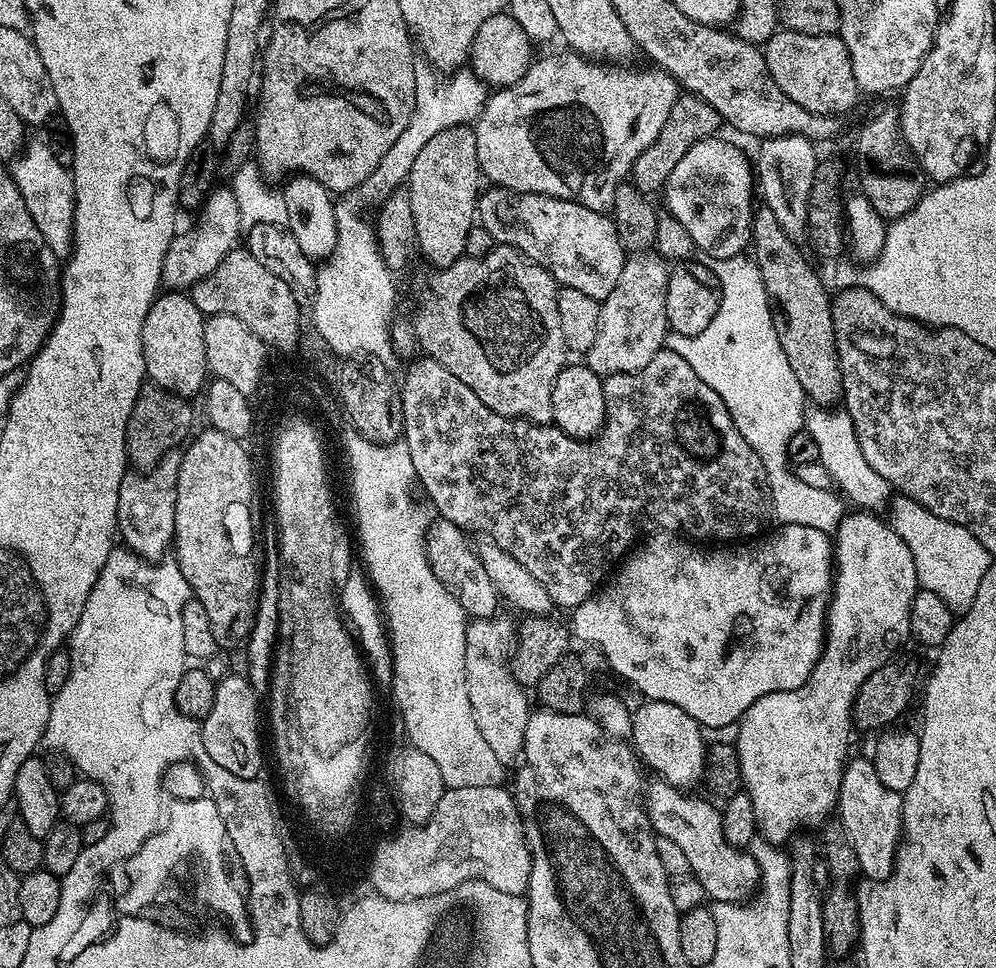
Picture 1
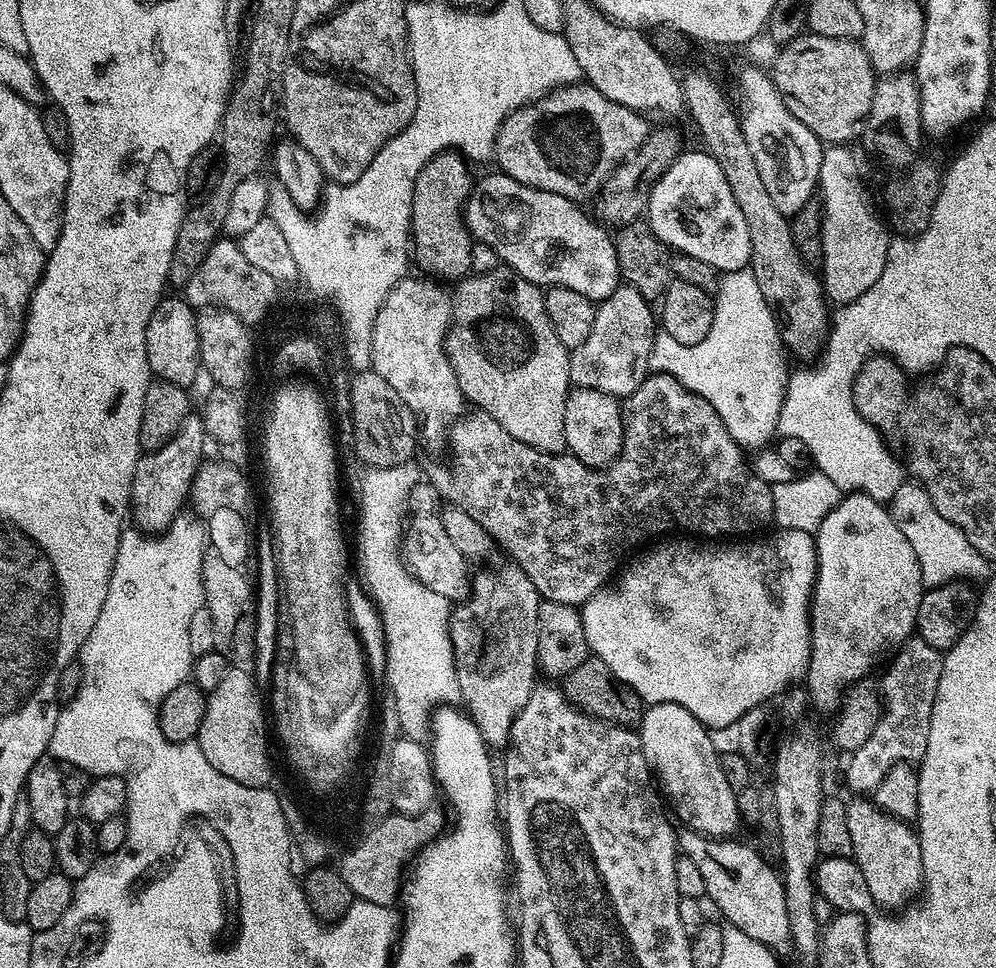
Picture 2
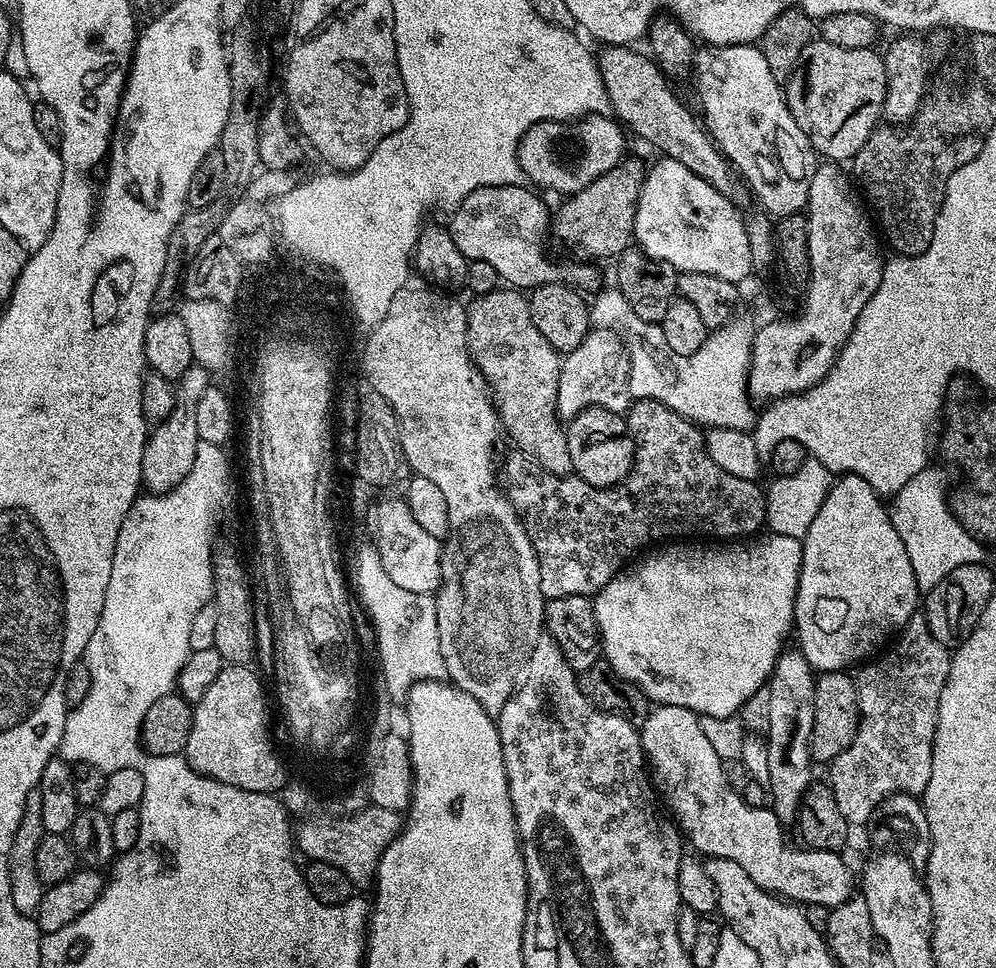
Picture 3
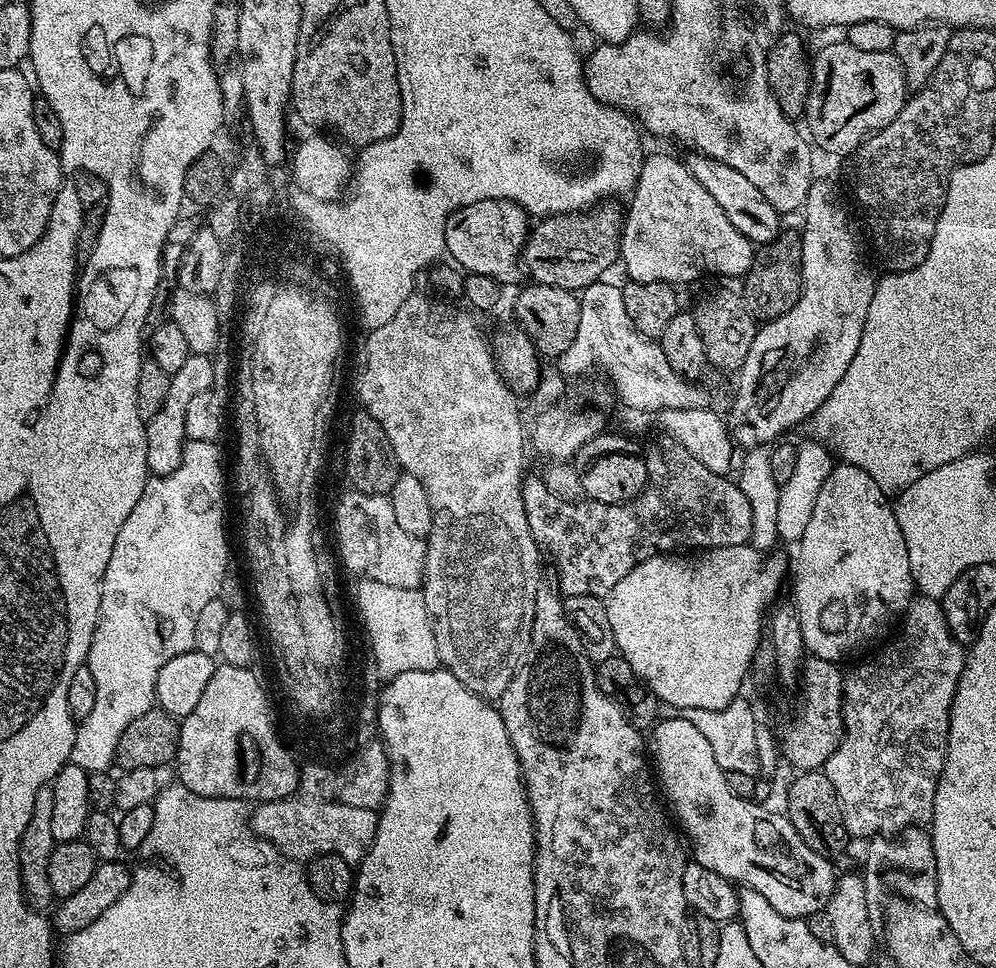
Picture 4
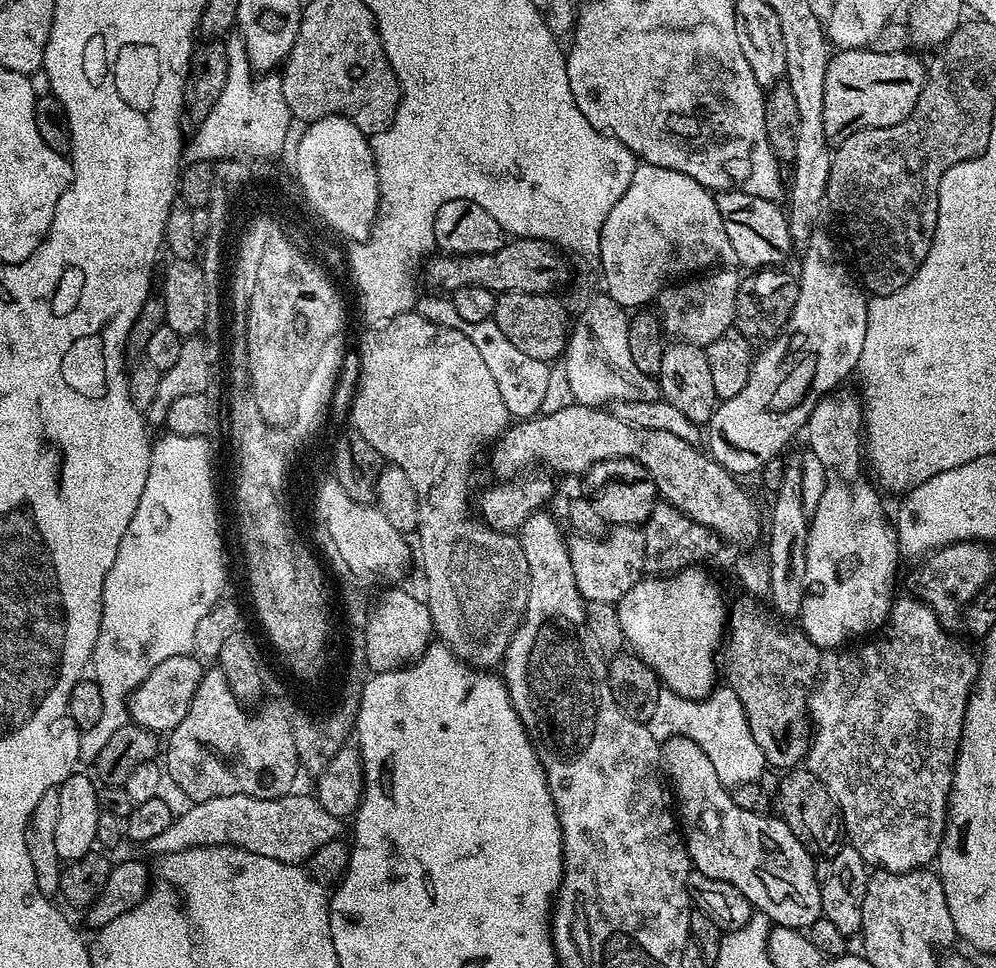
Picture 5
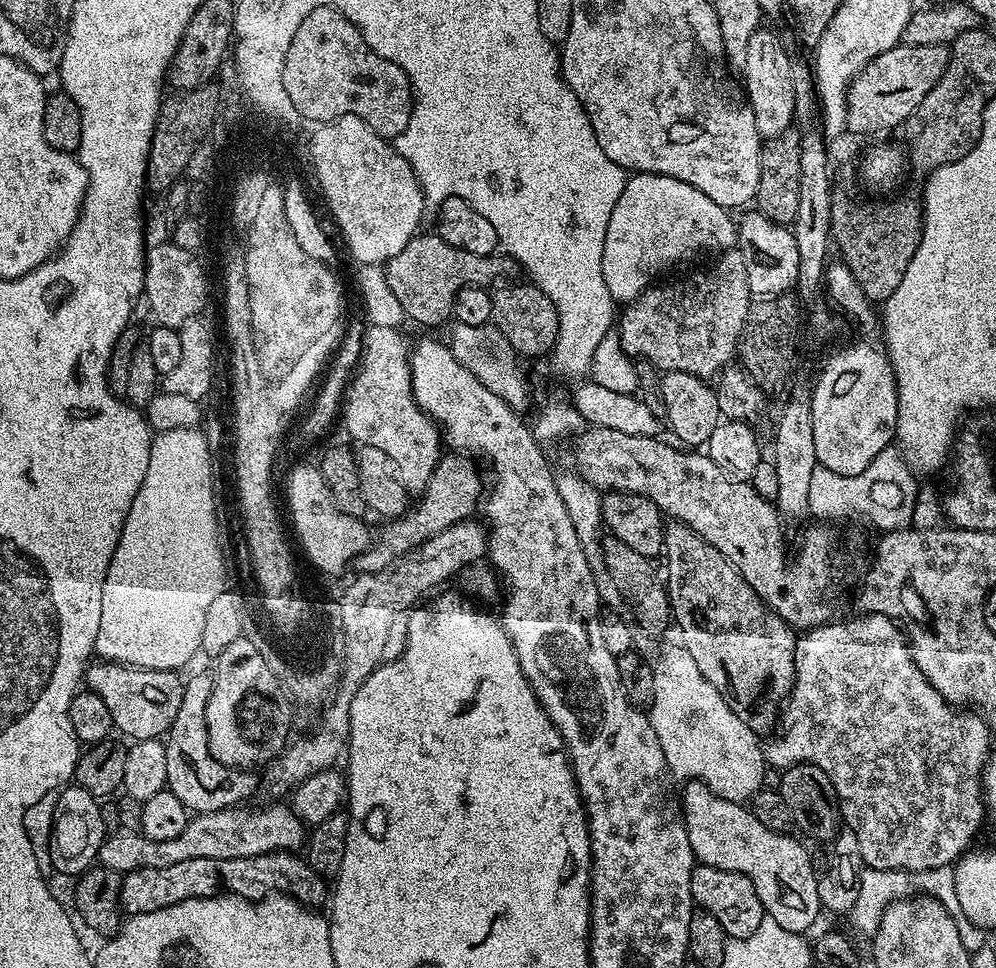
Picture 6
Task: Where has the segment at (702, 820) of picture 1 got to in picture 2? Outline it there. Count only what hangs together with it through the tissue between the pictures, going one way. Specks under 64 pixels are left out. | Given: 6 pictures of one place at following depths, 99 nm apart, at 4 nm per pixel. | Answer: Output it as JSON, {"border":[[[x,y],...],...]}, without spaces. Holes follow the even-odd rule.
{"border":[[[684,830],[678,836],[678,848],[683,855],[698,866],[699,873],[705,883],[704,896],[712,899],[712,904],[728,919],[731,927],[742,930],[742,934],[750,934],[754,942],[762,942],[767,948],[781,950],[788,948],[792,935],[790,934],[790,920],[786,918],[786,894],[781,873],[776,872],[755,852],[744,844],[739,844],[736,838],[713,838],[704,836],[701,832]]]}

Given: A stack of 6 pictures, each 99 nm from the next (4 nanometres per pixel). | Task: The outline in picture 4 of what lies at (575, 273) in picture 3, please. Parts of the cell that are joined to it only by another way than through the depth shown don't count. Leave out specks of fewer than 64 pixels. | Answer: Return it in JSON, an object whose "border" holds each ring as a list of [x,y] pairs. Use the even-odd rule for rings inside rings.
{"border":[[[479,200],[462,206],[446,222],[444,231],[444,247],[447,255],[457,259],[464,268],[465,273],[486,275],[496,280],[501,286],[507,286],[511,280],[522,276],[522,253],[524,242],[530,231],[530,217],[522,206],[518,206],[513,200]]]}

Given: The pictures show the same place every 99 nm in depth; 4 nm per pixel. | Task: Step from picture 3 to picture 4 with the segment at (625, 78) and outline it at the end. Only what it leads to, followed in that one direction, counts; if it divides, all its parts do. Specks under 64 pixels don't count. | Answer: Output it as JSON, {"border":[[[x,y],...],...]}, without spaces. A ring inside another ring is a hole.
{"border":[[[703,154],[692,155],[696,156],[687,157],[686,160],[690,174],[699,184],[706,186],[706,194],[710,194],[710,198],[714,198],[714,202],[718,202],[718,206],[722,206],[722,214],[726,214],[726,218],[730,218],[730,226],[734,226],[734,230],[738,230],[738,234],[751,240],[753,245],[769,244],[782,230],[782,223],[780,224],[782,216],[774,206],[770,206],[770,202],[766,202],[766,198],[762,198],[758,186],[754,186],[754,182],[750,182],[750,178],[746,178],[746,174],[738,174],[738,170],[734,170],[714,158]]]}

